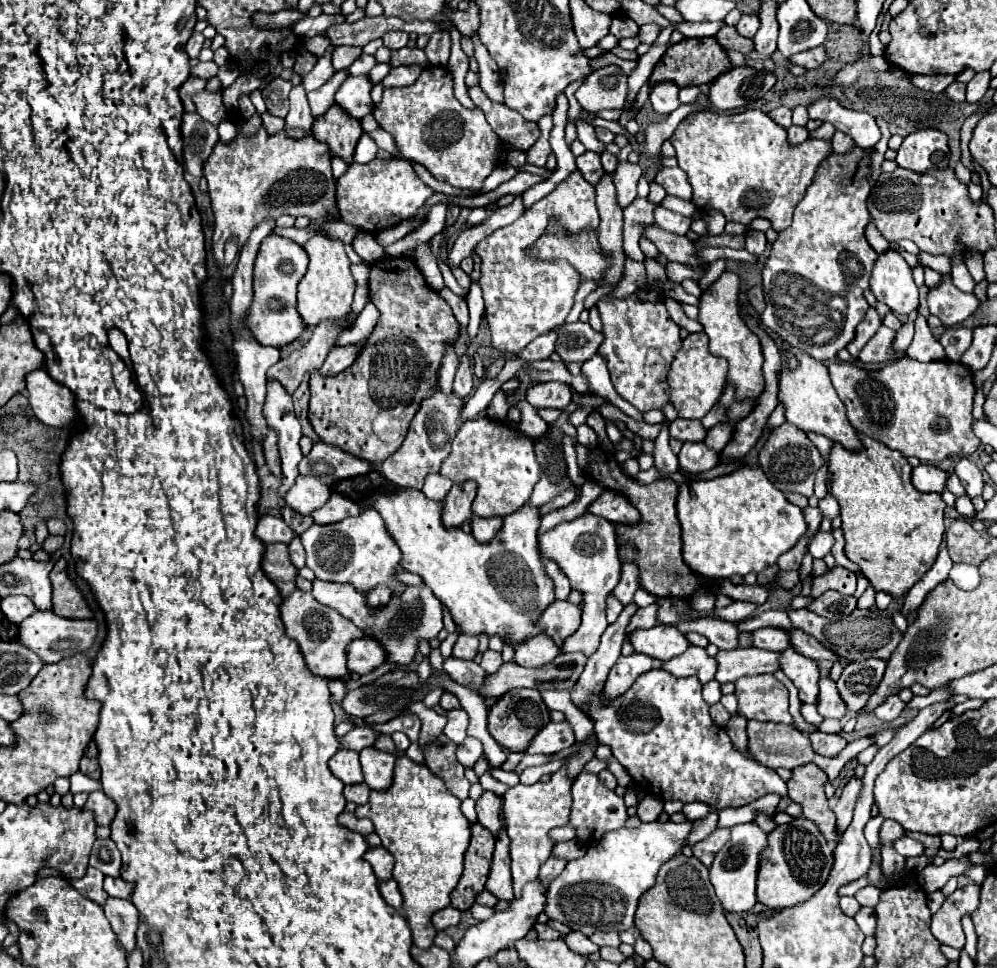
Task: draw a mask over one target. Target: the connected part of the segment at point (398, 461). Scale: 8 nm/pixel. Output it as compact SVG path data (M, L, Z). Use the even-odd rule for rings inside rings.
M437 384L431 396L421 400L419 410L411 420L407 438L403 440L401 448L381 464L381 474L397 486L421 490L425 476L437 472L447 452L451 452L451 442L459 430L459 408L461 406L463 406L463 398L459 398L455 392L445 394L441 386Z

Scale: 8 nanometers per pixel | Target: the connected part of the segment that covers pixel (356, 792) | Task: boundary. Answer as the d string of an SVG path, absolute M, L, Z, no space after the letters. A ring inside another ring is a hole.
M365 782L351 784L351 786L345 786L343 788L343 794L345 794L345 800L349 800L349 802L365 804L369 800L369 786Z

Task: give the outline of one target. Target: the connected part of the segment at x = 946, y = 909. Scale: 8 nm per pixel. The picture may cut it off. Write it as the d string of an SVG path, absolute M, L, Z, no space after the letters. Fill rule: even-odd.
M969 884L965 888L955 890L943 906L933 914L931 932L933 936L947 946L961 950L965 946L965 934L961 928L961 916L965 912L973 912L979 906L979 886Z

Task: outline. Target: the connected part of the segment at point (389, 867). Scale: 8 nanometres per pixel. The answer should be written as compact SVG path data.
M379 846L379 848L369 848L369 850L365 852L365 860L373 866L373 872L375 872L375 876L377 876L381 882L393 878L395 858L393 858L393 854L389 854L383 846Z

